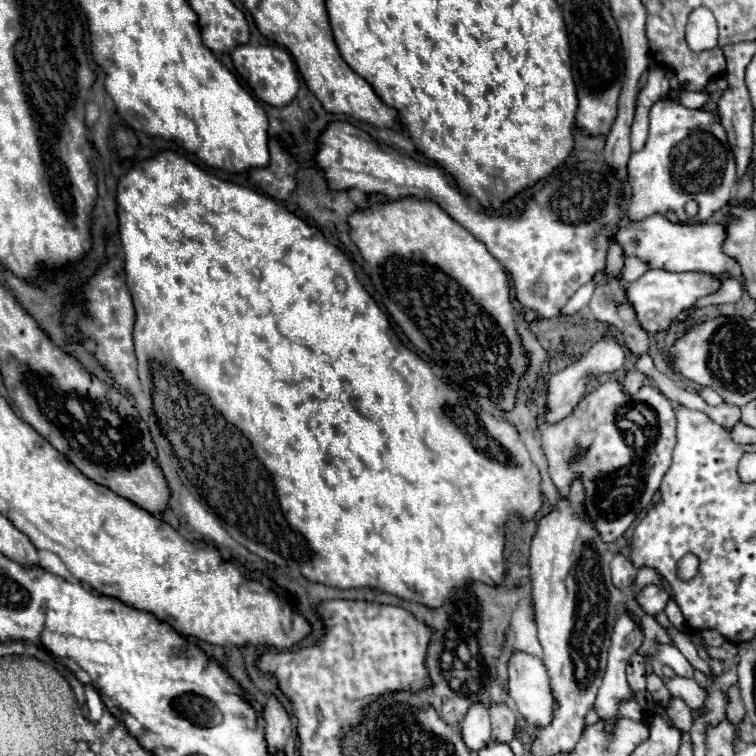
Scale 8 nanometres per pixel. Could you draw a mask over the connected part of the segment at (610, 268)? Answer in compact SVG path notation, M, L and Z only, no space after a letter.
M611 240L609 250L607 250L607 268L603 272L621 272L623 270L623 248L619 248L619 244L615 244L615 240Z

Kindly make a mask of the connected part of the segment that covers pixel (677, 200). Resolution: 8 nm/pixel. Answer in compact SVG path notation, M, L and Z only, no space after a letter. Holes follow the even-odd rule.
M669 98L657 100L649 110L649 138L645 146L639 152L631 154L629 166L629 186L631 186L631 198L627 204L627 216L631 222L645 220L647 216L653 216L655 212L665 214L667 210L675 212L679 222L683 224L699 224L707 222L717 210L729 204L731 192L737 184L735 174L735 158L727 144L725 128L719 124L719 118L705 110L689 110ZM689 200L695 200L699 204L699 212L695 216L689 216L685 212L685 204Z

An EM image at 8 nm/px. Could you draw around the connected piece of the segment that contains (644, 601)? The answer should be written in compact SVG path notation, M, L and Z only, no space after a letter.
M649 584L649 586L637 590L637 602L651 616L657 616L659 612L663 612L669 598L671 596L667 594L667 590L663 590L663 588L655 586L655 584Z

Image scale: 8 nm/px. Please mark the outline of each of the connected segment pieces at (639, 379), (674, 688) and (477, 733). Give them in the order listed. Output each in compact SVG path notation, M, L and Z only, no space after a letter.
M627 372L625 380L623 380L623 392L635 394L643 386L643 382L645 382L645 376L643 374L639 374L639 372Z
M671 676L671 678L663 678L665 686L669 688L671 694L679 696L681 700L687 702L687 706L693 710L693 714L697 714L697 710L701 708L707 692L701 690L697 686L695 680L687 680L687 678L679 678L679 676Z
M475 702L467 710L467 716L463 718L463 724L461 724L461 736L469 750L479 750L489 740L491 736L489 710L483 702Z

